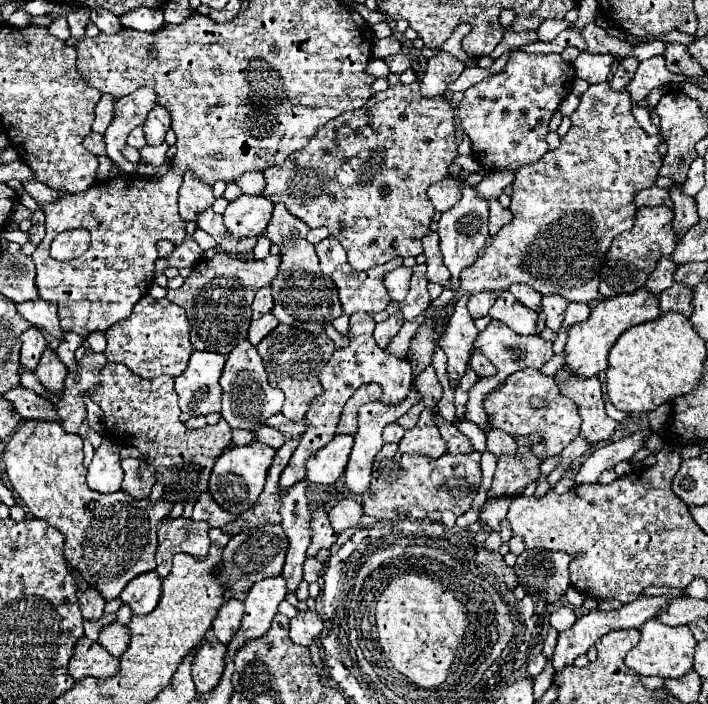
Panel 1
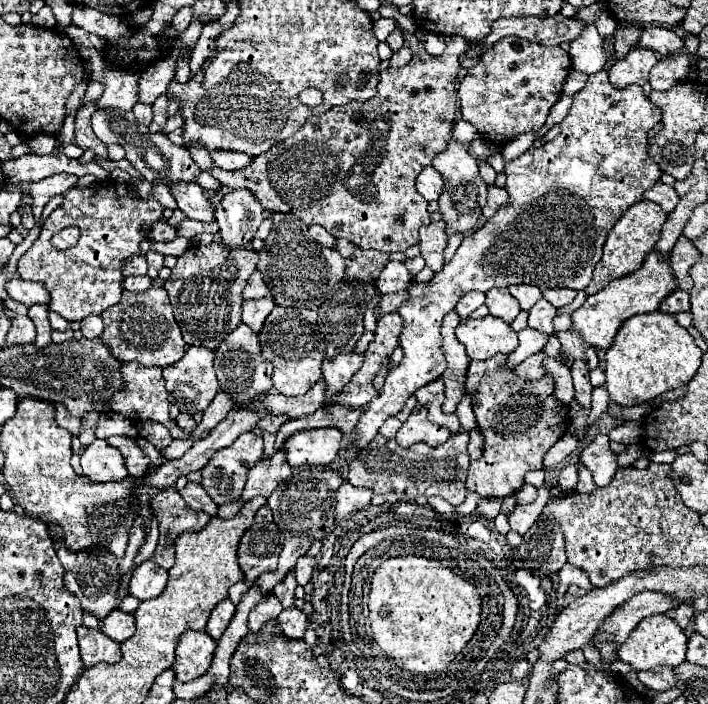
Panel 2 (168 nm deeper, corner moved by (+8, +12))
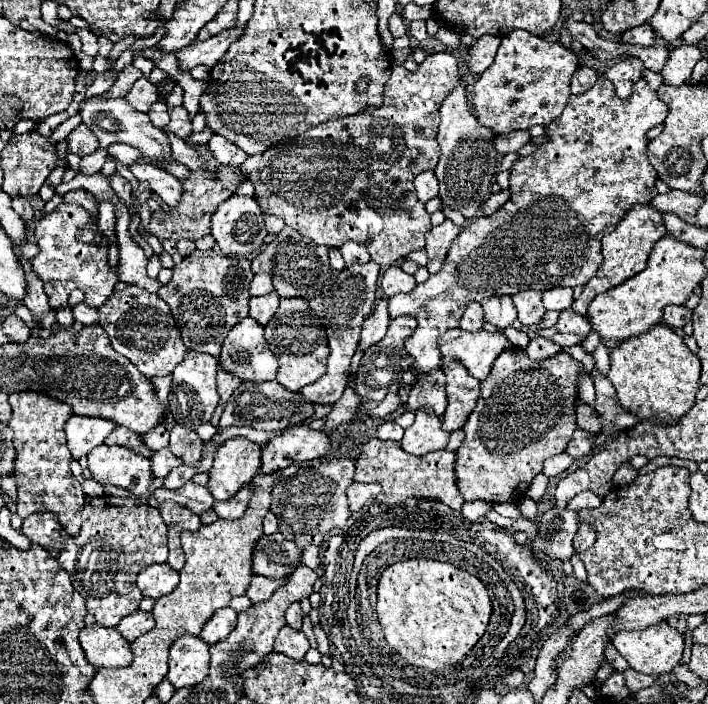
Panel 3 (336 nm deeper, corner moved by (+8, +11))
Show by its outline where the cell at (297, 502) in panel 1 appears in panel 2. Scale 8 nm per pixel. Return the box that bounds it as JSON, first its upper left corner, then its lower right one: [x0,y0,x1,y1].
[272,572,296,608]

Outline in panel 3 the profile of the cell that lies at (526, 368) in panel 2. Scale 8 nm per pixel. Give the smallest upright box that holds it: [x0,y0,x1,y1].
[526,337,562,361]

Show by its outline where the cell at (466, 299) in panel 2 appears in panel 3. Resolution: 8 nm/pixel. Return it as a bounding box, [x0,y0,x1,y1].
[460,303,484,331]

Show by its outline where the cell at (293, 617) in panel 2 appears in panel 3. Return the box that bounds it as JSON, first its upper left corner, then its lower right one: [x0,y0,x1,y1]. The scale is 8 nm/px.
[274,625,310,661]

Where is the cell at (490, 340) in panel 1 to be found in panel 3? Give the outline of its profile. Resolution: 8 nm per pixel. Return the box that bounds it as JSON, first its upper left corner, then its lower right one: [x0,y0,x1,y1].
[440,329,510,381]

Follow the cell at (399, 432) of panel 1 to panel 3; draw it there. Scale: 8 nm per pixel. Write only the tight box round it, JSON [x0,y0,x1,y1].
[376,421,404,441]

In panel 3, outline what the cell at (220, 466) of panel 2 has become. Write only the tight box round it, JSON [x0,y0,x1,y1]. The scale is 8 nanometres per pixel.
[208,437,260,501]

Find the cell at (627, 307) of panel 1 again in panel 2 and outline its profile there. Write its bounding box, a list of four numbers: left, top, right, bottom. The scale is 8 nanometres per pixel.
[572,252,678,350]

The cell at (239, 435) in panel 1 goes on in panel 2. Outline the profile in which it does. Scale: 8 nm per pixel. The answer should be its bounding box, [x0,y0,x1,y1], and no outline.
[253,427,277,459]

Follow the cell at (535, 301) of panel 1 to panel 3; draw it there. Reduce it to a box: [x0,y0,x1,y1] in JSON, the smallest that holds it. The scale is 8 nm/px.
[512,291,546,327]

